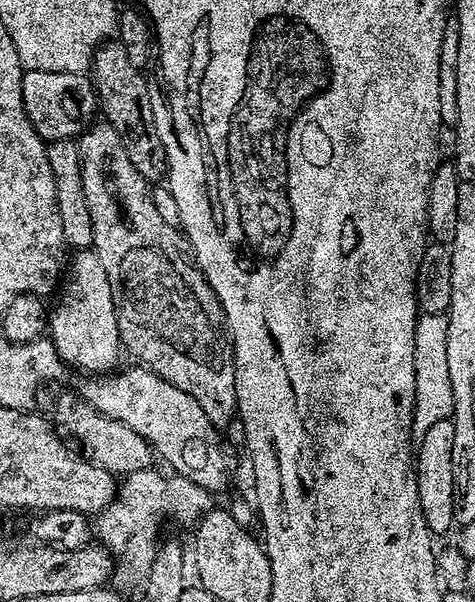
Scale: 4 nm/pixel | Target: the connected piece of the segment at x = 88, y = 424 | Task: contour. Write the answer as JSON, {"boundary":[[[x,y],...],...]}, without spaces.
{"boundary":[[[76,395],[73,396],[61,396],[58,398],[58,425],[56,424],[56,427],[66,437],[74,436],[85,447],[83,452],[88,459],[114,474],[124,474],[154,467],[155,453],[153,449],[149,447],[149,443],[144,438],[139,434],[135,434],[135,430],[131,430],[131,426],[102,416],[101,413],[85,403],[84,400],[78,398]]]}

